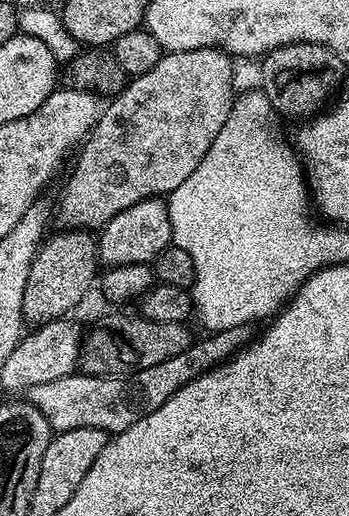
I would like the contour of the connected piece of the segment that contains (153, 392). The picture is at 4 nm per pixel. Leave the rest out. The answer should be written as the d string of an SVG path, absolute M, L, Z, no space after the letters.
M252 325L230 327L226 331L208 333L204 338L193 340L192 344L169 361L154 367L139 370L136 385L127 376L91 377L89 373L77 371L70 377L54 379L54 383L38 383L26 390L26 400L46 415L50 427L56 433L74 431L78 427L94 427L109 435L126 431L139 417L150 411L158 411L174 391L186 387L198 375L222 365L243 349L254 336Z

